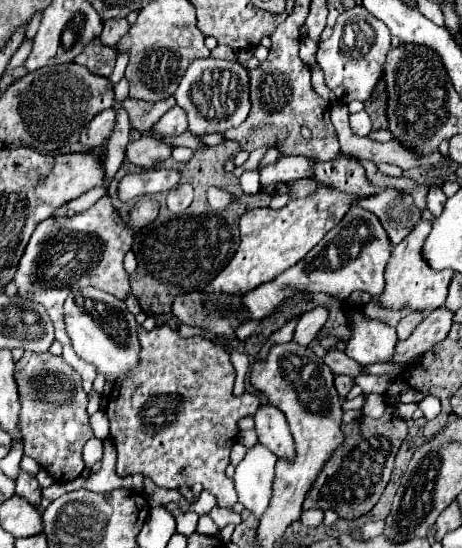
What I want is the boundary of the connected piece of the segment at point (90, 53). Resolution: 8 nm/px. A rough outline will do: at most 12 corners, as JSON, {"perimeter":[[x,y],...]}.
{"perimeter":[[99,39],[85,45],[73,63],[109,77],[117,53]]}

